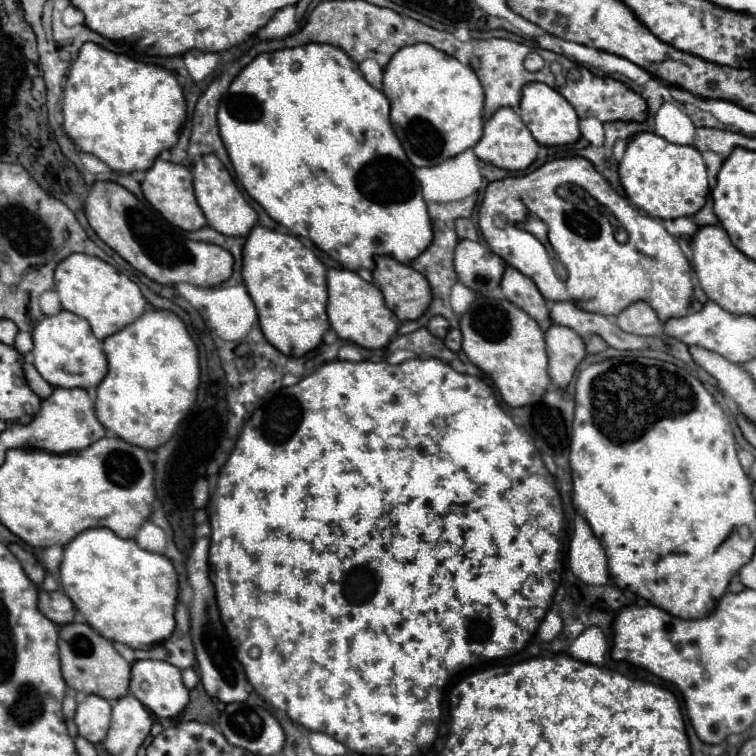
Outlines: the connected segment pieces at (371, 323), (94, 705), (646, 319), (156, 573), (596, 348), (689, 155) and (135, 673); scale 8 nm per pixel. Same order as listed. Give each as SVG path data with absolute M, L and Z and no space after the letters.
M328 269L328 319L330 327L344 341L364 349L382 349L398 331L398 317L386 307L384 295L372 283L366 283L358 273L348 269Z
M88 695L76 709L74 723L78 727L78 733L90 741L90 743L100 743L110 727L110 703L102 697Z
M638 301L626 307L616 317L616 325L620 325L620 329L632 335L662 335L662 329L664 329L656 313L644 301Z
M86 529L64 547L64 559L60 563L60 585L62 591L72 597L72 603L84 621L110 641L124 643L132 649L150 649L166 641L174 631L174 605L178 585L170 559L144 551L136 545L136 541L120 539L110 529Z
M592 335L592 337L588 339L588 343L586 343L588 355L598 355L598 353L602 353L606 347L608 347L608 345L606 345L598 335Z
M640 133L628 145L618 167L619 179L632 205L654 219L678 219L698 213L710 192L700 151L690 145L674 145L654 133Z
M136 661L132 665L132 679L130 679L130 693L144 703L156 717L176 717L188 705L188 689L182 683L180 669L166 663L166 661Z

